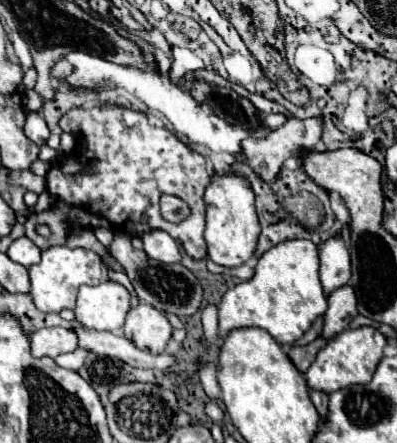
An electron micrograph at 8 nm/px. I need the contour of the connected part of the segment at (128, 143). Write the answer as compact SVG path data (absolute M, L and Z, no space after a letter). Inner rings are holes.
M77 108L69 110L59 120L59 126L63 132L67 130L75 134L79 144L67 158L63 158L63 162L51 162L47 172L47 192L55 198L55 202L51 208L27 218L25 230L29 240L33 240L41 250L47 250L55 244L63 246L69 230L75 226L107 228L113 234L127 236L145 234L149 230L165 230L169 236L183 242L185 252L193 260L207 256L207 242L203 238L203 192L211 174L199 152L185 146L167 128L151 124L143 112L131 108ZM85 168L89 168L89 172L85 172ZM161 194L183 198L191 208L191 216L177 226L165 222L159 214ZM81 208L85 216L93 218L81 218ZM41 222L53 230L49 238L41 238L35 232L35 226Z

